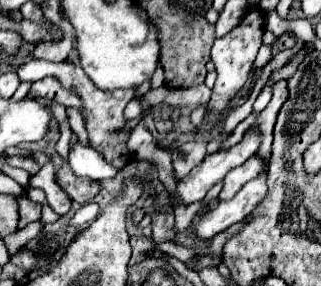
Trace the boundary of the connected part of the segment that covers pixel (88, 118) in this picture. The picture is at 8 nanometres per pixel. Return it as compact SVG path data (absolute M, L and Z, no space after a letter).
M31 60L23 66L17 68L17 74L21 80L27 82L37 82L45 76L53 76L57 78L57 82L61 82L61 86L65 90L75 92L81 98L81 106L83 106L83 120L85 120L85 128L89 132L89 146L95 148L111 166L115 166L117 170L123 170L129 162L131 162L131 154L127 150L127 140L129 140L129 132L127 130L127 120L125 120L125 106L133 100L135 90L133 88L125 88L125 90L113 90L113 92L103 92L99 88L95 88L95 84L87 78L87 74L81 70L79 64L69 64L69 62L43 62L43 60Z

